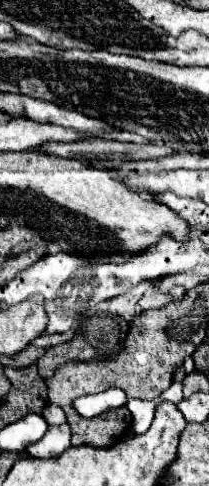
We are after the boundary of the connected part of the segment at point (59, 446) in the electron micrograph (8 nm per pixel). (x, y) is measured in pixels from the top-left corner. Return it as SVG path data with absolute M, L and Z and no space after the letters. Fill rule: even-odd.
M69 425L49 427L49 431L45 433L45 437L39 443L31 445L27 449L27 453L33 455L33 457L37 457L37 459L55 459L67 447L71 447L71 429L69 429Z

